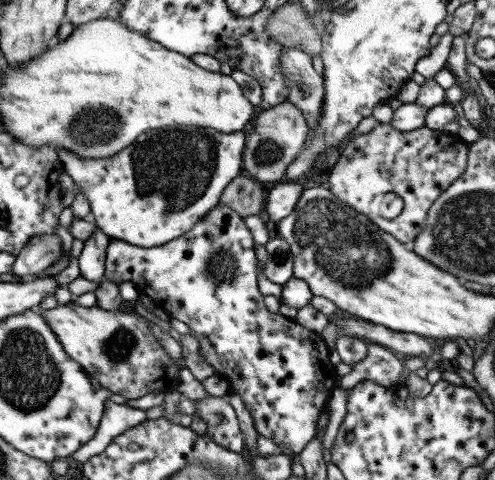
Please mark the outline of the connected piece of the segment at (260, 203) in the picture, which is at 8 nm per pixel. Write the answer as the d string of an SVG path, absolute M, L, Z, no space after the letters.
M243 173L226 186L219 204L232 208L242 219L246 219L258 215L264 209L264 203L260 184Z

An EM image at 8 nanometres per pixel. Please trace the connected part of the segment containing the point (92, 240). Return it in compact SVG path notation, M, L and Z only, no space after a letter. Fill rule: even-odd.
M96 228L96 232L90 234L88 240L84 240L84 247L78 256L82 279L92 283L104 282L106 252L111 239L100 228Z

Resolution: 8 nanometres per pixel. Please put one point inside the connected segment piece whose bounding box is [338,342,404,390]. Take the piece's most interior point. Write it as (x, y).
(382, 365)

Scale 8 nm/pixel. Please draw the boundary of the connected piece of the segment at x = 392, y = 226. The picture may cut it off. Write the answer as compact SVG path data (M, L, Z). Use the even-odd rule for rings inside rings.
M379 123L366 134L354 136L348 142L348 146L341 150L340 154L334 157L331 164L329 190L340 201L350 206L355 212L364 214L371 223L388 234L392 234L402 243L410 243L422 232L426 226L427 217L434 202L447 190L460 176L464 174L468 165L469 146L458 134L449 134L444 129L432 130L422 127L410 132L400 132L392 124ZM394 192L404 201L404 209L399 216L386 220L380 216L380 206L384 200L384 194Z

